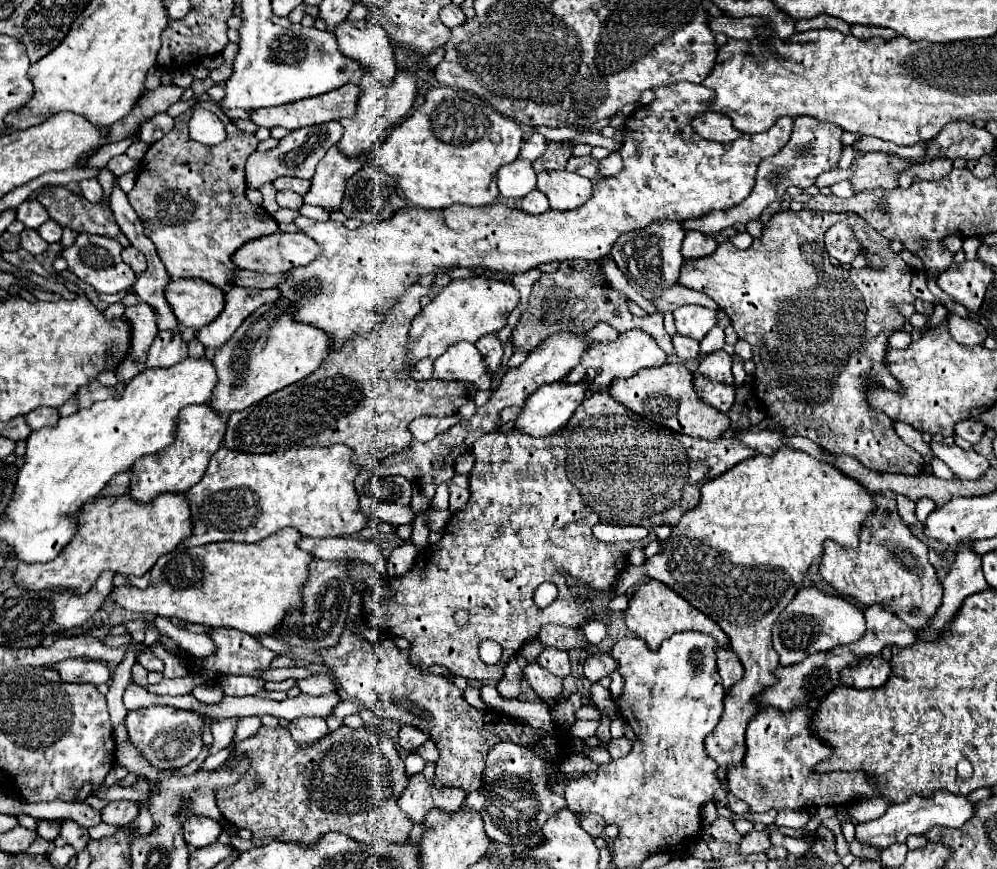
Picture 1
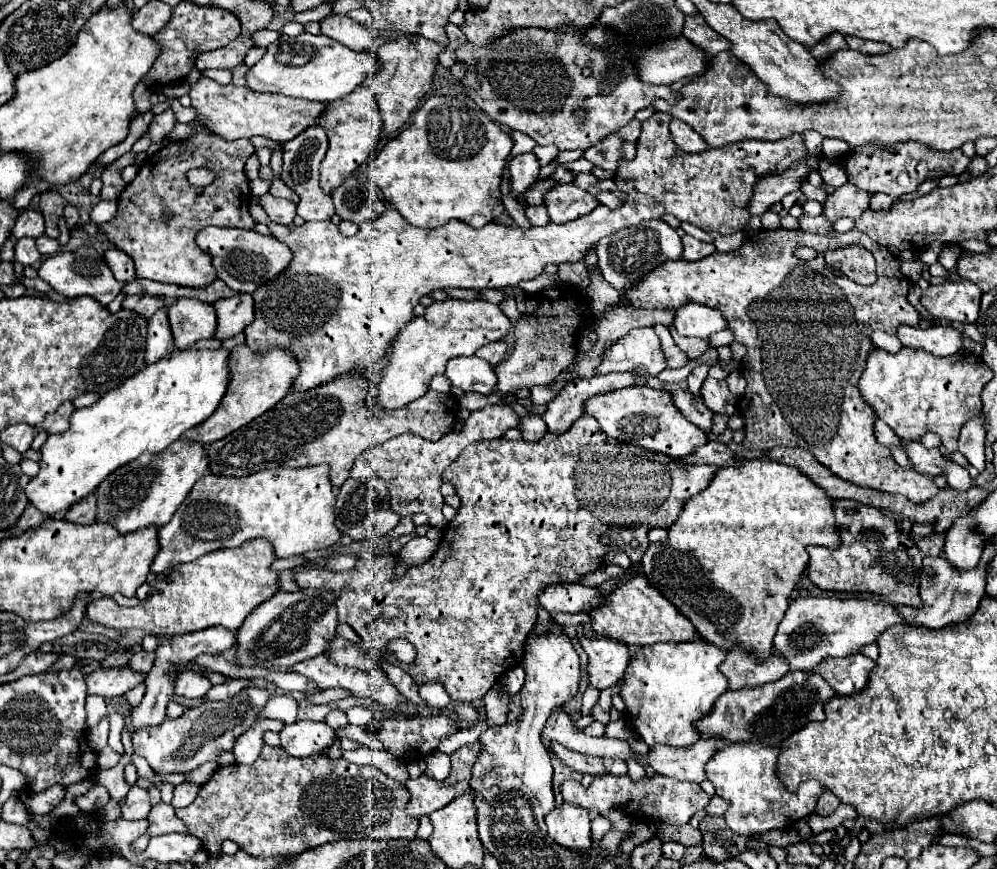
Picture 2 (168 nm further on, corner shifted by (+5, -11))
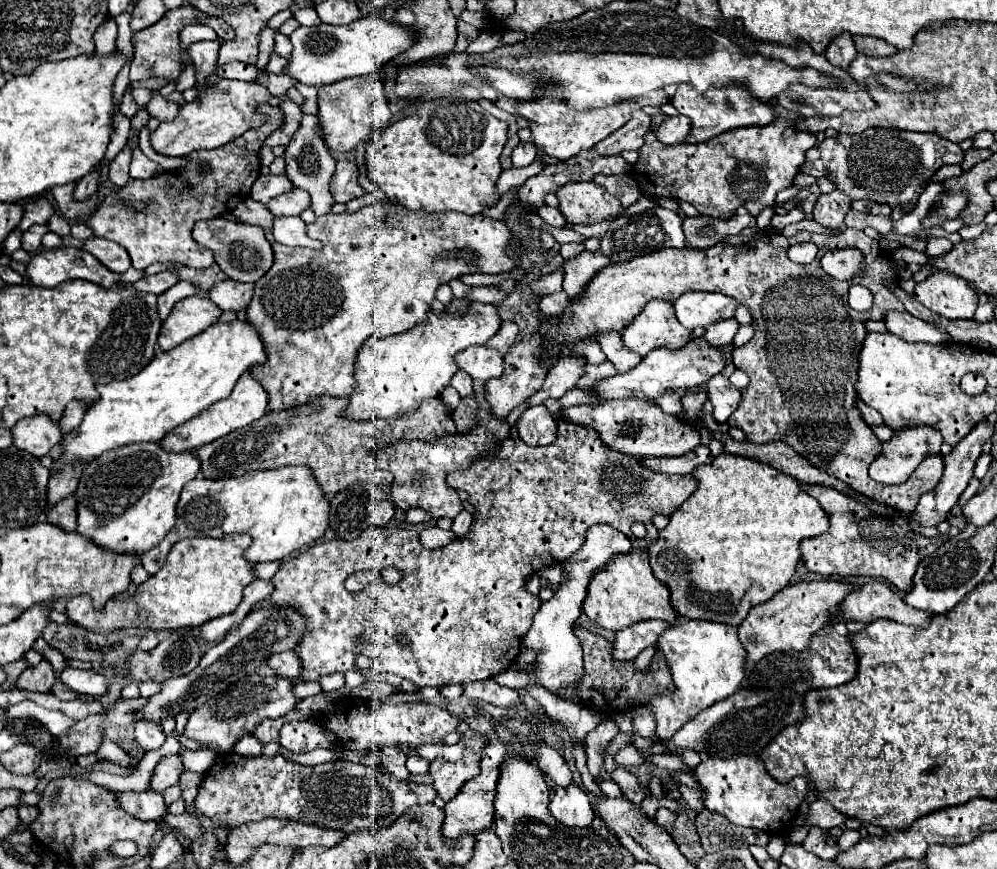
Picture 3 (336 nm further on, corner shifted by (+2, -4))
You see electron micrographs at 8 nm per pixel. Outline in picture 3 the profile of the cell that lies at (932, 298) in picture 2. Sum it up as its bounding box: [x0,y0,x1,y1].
[913,271,979,319]

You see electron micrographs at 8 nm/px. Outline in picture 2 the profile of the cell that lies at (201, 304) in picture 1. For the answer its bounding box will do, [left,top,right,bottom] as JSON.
[168,298,216,350]

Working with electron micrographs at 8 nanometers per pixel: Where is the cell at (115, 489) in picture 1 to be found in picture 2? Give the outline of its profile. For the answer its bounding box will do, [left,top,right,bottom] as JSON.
[64,494,96,524]

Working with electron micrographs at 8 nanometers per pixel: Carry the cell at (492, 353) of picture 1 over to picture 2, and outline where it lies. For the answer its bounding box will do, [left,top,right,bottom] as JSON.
[476,340,508,366]

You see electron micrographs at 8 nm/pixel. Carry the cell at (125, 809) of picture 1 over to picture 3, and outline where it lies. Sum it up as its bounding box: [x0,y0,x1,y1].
[149,755,183,793]

